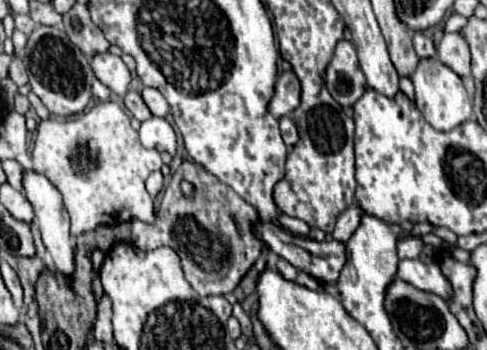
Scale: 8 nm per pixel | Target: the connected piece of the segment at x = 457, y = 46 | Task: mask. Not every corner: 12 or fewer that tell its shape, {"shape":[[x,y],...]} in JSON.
{"shape":[[445,33],[439,61],[471,75],[471,53],[461,33]]}

